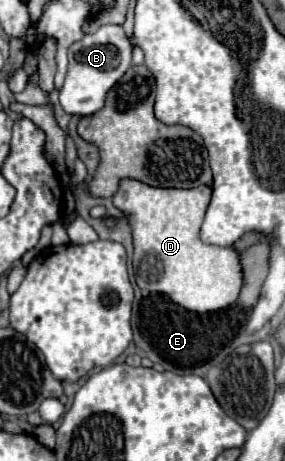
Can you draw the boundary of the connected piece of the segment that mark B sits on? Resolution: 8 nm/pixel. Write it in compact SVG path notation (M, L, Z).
M100 26L94 34L86 34L82 40L74 42L68 52L68 74L60 88L60 104L70 114L90 116L104 106L108 90L124 76L132 64L132 42L122 26Z

